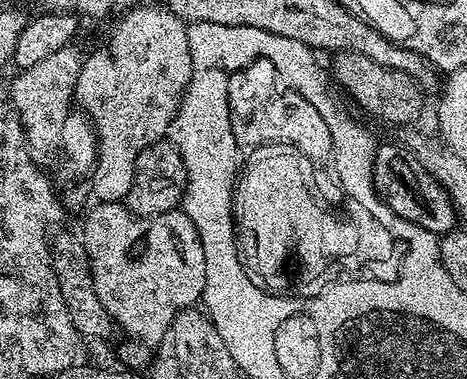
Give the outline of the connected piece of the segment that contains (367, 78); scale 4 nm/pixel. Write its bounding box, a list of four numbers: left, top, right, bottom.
[332,51,425,123]

